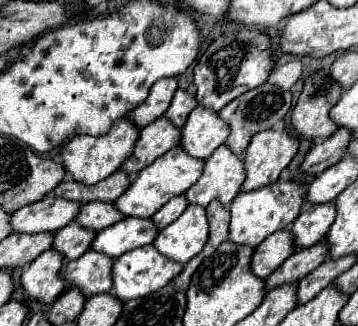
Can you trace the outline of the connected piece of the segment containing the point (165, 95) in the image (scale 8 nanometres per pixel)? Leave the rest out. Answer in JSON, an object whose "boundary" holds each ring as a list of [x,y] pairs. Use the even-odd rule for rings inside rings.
{"boundary":[[[162,78],[158,80],[152,90],[150,90],[150,96],[146,98],[146,102],[142,106],[138,106],[132,114],[130,114],[130,120],[138,126],[138,128],[144,128],[148,126],[150,122],[154,122],[156,118],[164,116],[164,112],[168,110],[168,104],[172,102],[172,96],[178,88],[178,78]]]}

